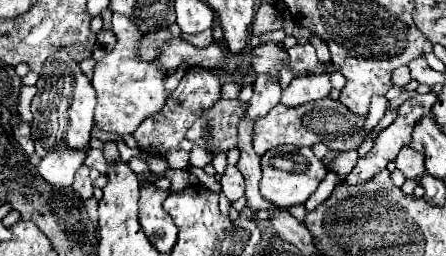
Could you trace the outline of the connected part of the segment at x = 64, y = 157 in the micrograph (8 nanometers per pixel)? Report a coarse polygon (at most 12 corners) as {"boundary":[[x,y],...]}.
{"boundary":[[53,151],[37,171],[49,185],[71,187],[85,153]]}

